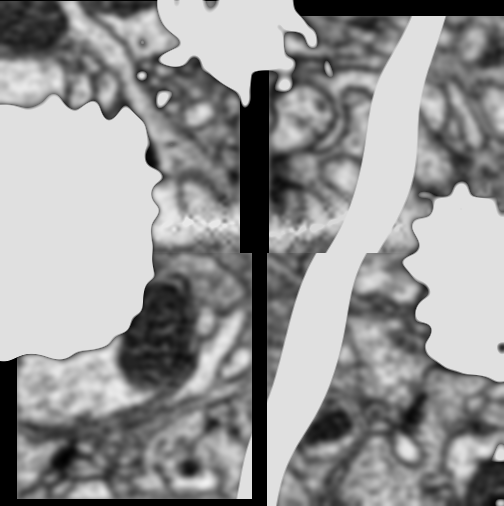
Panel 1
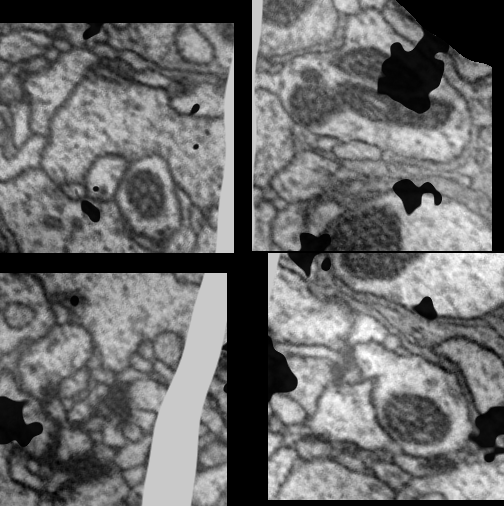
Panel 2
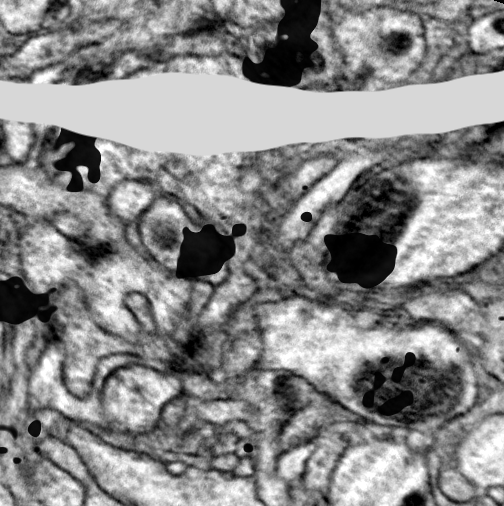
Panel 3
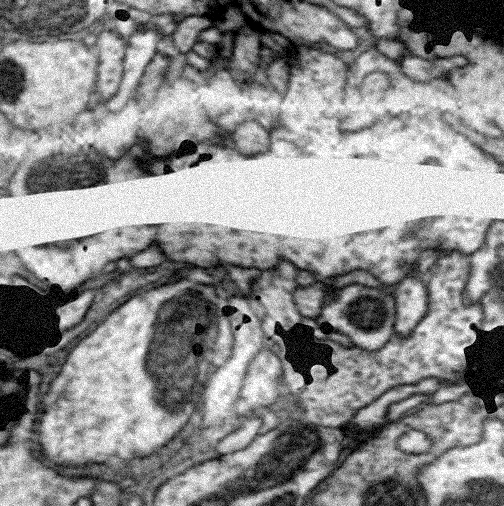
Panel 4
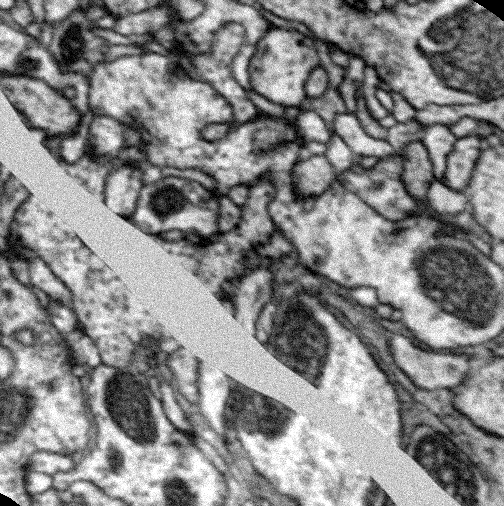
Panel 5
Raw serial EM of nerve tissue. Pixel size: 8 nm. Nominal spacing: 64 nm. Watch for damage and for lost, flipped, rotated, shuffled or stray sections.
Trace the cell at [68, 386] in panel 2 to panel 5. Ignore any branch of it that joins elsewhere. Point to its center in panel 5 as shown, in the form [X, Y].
[316, 84]

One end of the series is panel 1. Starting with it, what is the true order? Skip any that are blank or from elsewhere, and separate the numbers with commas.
1, 3, 5, 4, 2

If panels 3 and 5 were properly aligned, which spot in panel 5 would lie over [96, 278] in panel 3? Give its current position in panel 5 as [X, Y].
[168, 114]

